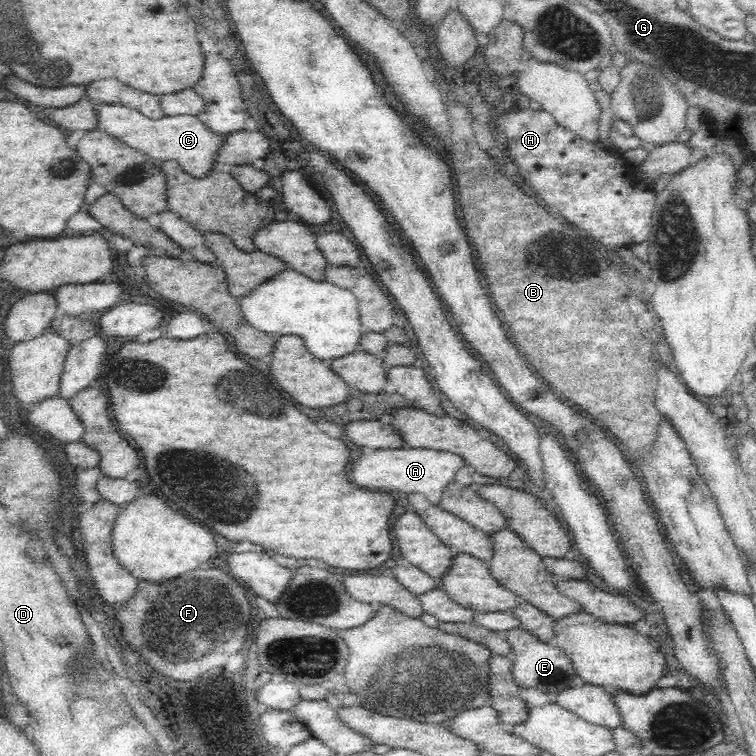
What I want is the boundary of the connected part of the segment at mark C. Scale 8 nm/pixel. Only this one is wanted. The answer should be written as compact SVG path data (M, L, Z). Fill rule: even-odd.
M97 104L101 116L98 129L106 130L112 135L136 149L140 149L159 161L175 160L186 169L188 174L196 178L206 178L214 172L222 146L226 146L228 135L214 131L206 125L199 116L184 114L183 116L165 116L165 118L152 119L142 115L138 110L126 107Z

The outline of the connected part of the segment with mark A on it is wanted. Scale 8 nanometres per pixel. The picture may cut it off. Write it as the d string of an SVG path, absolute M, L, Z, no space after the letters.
M412 447L391 450L380 449L366 451L354 464L354 480L356 484L364 484L364 487L385 490L391 492L420 493L426 495L431 504L440 505L444 492L448 486L455 482L456 474L468 468L467 460L458 454L443 452L440 450L416 449Z

